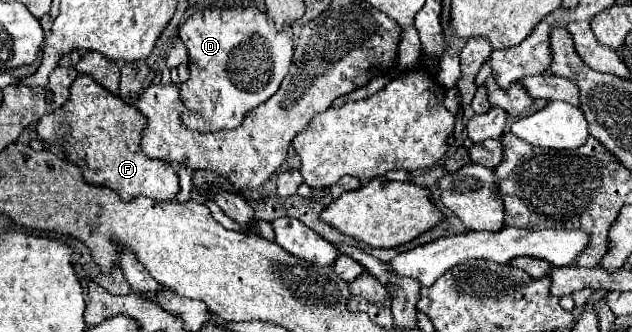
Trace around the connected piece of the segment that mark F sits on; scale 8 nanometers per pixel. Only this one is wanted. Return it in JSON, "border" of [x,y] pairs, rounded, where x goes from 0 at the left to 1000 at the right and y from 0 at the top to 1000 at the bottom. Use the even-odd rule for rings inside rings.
{"border":[[[123,226],[111,262],[111,298],[92,334],[73,346],[60,370],[60,413],[73,443],[127,503],[133,539],[146,557],[161,557],[187,575],[196,605],[231,587],[247,611],[272,605],[285,581],[282,527],[263,485],[237,479],[222,449],[225,401],[231,395],[228,346],[196,310],[187,286],[155,256],[142,226]]]}

